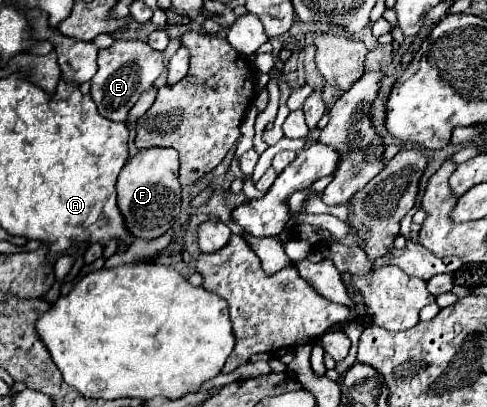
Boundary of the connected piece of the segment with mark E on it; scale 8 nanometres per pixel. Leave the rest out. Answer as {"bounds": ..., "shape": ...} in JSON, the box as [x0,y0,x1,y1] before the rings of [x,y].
{"bounds":[90,40,164,122],"shape":[[[114,40],[110,48],[102,48],[98,52],[98,72],[90,80],[90,96],[98,106],[98,112],[116,122],[124,122],[128,118],[128,110],[142,96],[142,92],[150,90],[156,78],[164,72],[164,52],[150,48],[142,40]]]}

